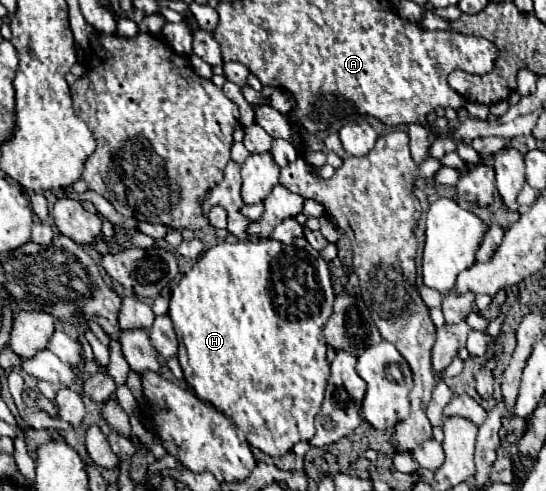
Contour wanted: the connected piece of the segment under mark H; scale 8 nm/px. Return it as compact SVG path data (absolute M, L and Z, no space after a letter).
M274 238L266 240L236 240L236 242L220 242L214 248L210 248L196 264L194 268L182 276L182 280L174 286L172 298L170 298L170 318L180 342L178 348L178 360L184 370L184 378L188 386L194 390L194 394L212 404L216 410L224 412L246 436L248 444L254 448L260 448L262 452L270 454L272 458L280 458L292 450L292 446L300 440L308 440L314 434L314 416L320 410L320 404L324 400L324 388L330 378L330 364L326 360L326 340L322 334L324 324L328 322L332 314L334 304L334 290L330 282L330 270L324 258L318 250L314 250L306 238L296 238L296 244L282 244Z

